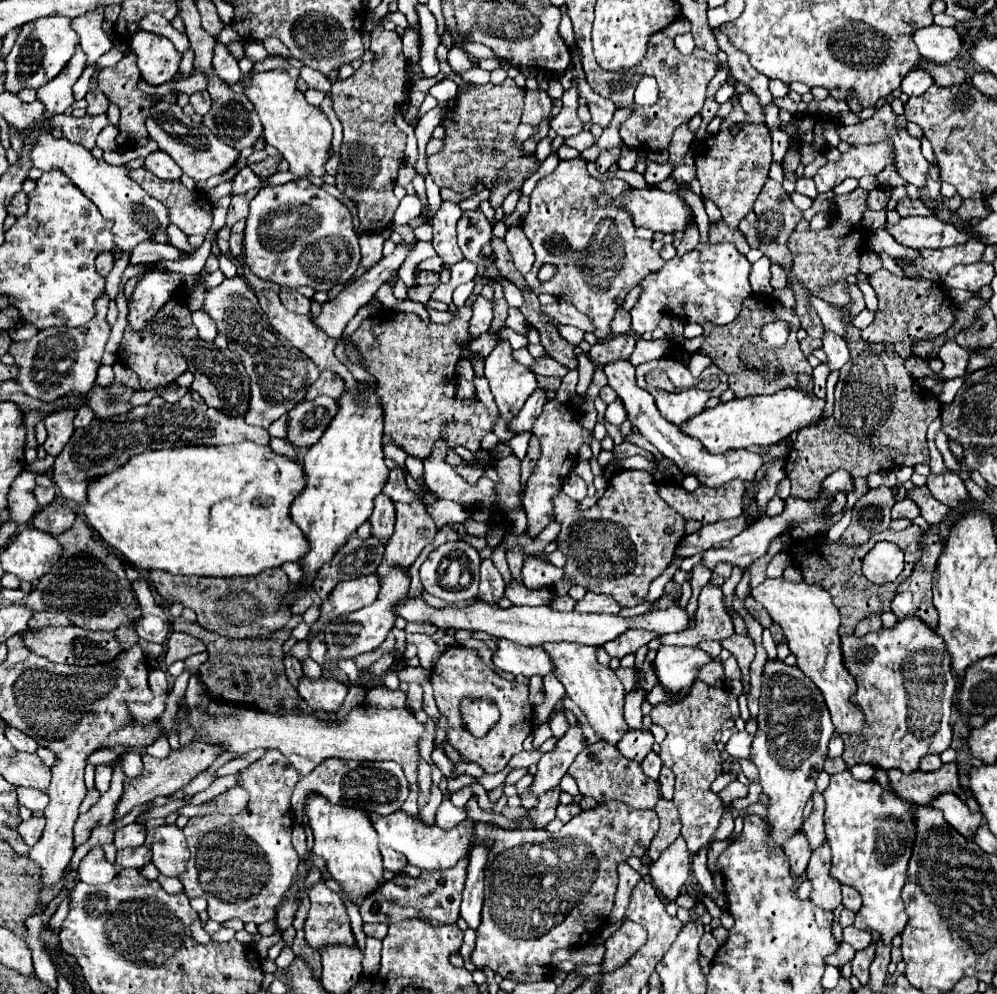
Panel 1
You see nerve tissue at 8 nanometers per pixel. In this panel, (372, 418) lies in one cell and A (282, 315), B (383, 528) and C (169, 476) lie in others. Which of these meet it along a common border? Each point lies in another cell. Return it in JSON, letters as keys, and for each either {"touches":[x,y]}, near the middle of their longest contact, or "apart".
{"A":{"touches":[355,393]},"B":{"touches":[373,505]},"C":{"touches":[291,518]}}

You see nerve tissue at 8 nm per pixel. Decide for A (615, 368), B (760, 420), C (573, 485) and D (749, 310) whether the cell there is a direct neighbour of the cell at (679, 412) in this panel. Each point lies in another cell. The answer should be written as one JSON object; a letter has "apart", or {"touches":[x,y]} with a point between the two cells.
{"A":{"touches":[653,399]},"B":{"touches":[691,416]},"C":"apart","D":{"touches":[727,376]}}

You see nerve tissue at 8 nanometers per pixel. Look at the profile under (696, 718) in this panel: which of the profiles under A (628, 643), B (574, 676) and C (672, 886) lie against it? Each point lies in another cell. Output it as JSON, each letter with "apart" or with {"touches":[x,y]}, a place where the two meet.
{"A":"apart","B":"apart","C":{"touches":[686,845]}}

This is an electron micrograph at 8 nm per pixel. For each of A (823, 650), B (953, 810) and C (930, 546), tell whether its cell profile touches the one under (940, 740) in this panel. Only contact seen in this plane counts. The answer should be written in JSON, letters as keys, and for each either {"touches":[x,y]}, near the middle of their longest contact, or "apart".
{"A":{"touches":[854,693]},"B":"apart","C":{"touches":[919,619]}}

